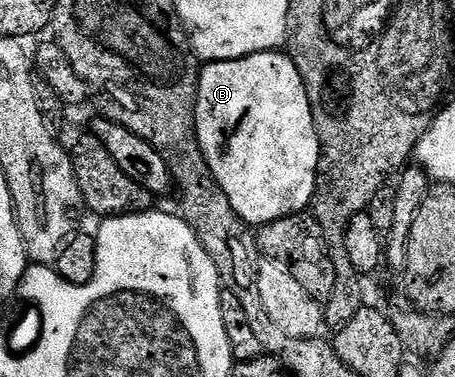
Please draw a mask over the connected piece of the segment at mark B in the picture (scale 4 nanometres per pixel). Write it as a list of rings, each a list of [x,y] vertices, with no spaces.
[[[282,51],[253,53],[231,61],[211,61],[198,74],[196,131],[200,151],[216,179],[228,195],[228,203],[240,220],[261,227],[281,217],[291,217],[308,206],[314,173],[324,160],[318,141],[319,126],[313,121],[312,107],[294,60]]]

